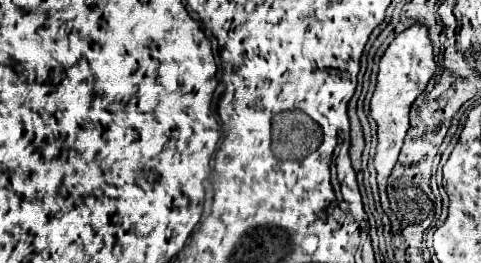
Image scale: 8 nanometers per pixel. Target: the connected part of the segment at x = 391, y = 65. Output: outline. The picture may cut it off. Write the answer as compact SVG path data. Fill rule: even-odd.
M416 24L416 26L410 26L408 30L404 30L402 34L398 34L392 40L392 44L388 46L388 50L384 52L384 56L380 60L378 84L376 84L376 90L374 90L372 100L370 100L370 116L378 124L378 148L376 148L376 156L374 156L374 168L378 172L381 206L384 208L384 212L390 216L392 228L400 228L400 222L396 220L396 216L390 210L390 204L388 204L388 198L386 198L386 180L388 180L388 176L390 176L394 164L396 164L404 136L410 128L410 124L408 124L410 106L424 92L428 80L432 78L432 74L436 70L432 44L428 40L426 32L428 30L424 26Z

